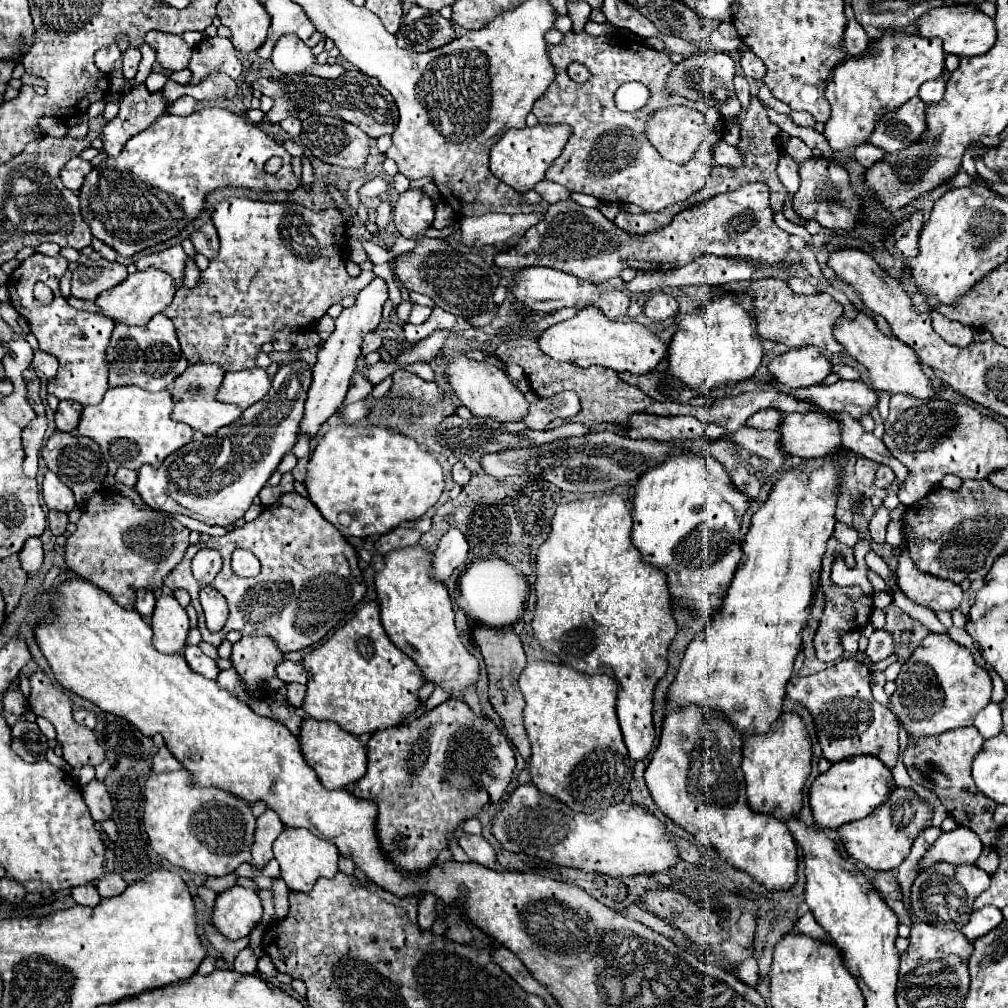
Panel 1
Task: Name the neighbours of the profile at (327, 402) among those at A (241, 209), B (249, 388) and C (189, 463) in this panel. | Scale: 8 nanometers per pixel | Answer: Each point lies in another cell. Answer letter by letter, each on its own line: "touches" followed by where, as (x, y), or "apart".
A: touches (363, 287)
B: apart
C: touches (305, 400)

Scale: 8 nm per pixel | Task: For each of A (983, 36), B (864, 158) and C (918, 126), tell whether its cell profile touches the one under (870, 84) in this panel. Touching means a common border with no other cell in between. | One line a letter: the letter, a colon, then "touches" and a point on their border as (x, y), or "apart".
A: touches (934, 37)
B: touches (860, 145)
C: touches (886, 113)

